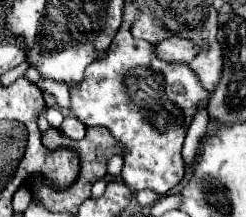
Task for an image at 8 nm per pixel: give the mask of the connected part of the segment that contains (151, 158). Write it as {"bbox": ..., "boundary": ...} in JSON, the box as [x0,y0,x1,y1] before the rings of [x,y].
{"bbox":[71,27,209,195],"boundary":[[[119,27],[103,59],[85,69],[85,79],[71,87],[71,113],[85,125],[103,125],[125,145],[125,165],[121,179],[131,191],[153,189],[167,195],[185,175],[181,147],[189,123],[201,101],[209,93],[187,63],[167,63],[159,59],[153,45],[133,39],[129,29]]]}

